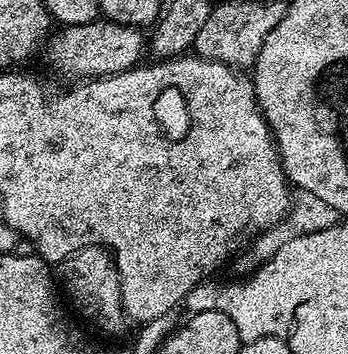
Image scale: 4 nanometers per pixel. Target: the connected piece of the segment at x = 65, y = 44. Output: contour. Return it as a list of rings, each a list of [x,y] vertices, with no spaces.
[[[98,19],[88,24],[72,24],[64,27],[63,32],[56,31],[46,41],[45,53],[51,68],[60,72],[63,76],[79,76],[75,78],[98,78],[101,76],[115,76],[119,72],[128,72],[130,68],[136,67],[145,56],[145,36],[142,31],[128,24],[118,24],[112,20]]]

